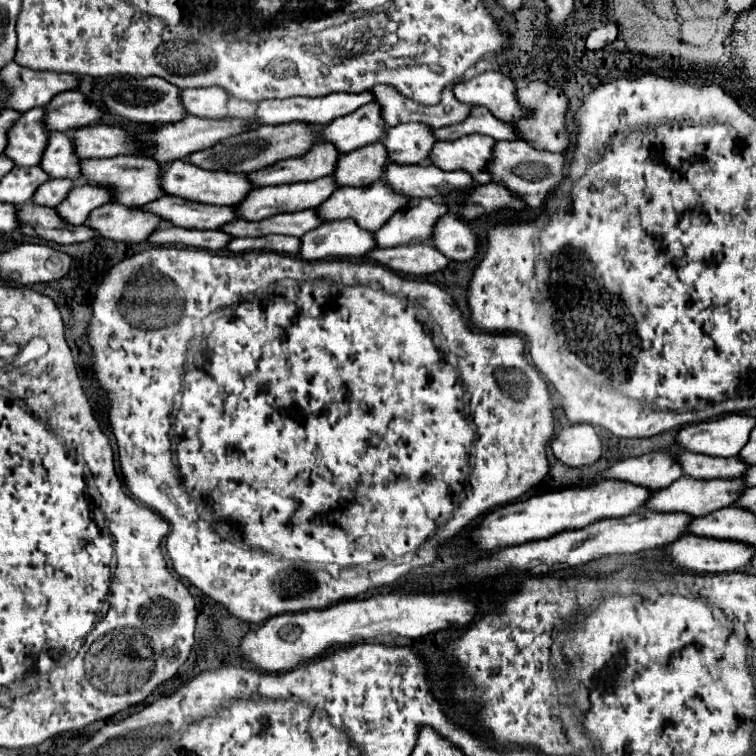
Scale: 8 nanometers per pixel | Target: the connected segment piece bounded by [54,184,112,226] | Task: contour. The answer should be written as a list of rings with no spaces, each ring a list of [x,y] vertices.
[[[82,184],[74,186],[72,192],[68,192],[68,196],[54,210],[64,222],[78,226],[88,220],[88,212],[92,212],[92,208],[98,208],[110,200],[112,196],[108,196],[106,188],[92,188],[92,184]]]

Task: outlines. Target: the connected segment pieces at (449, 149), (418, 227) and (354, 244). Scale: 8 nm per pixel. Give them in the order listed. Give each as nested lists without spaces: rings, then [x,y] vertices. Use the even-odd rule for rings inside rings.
[[[460,136],[452,142],[436,142],[428,160],[440,170],[462,170],[478,184],[488,184],[490,176],[486,164],[490,164],[492,158],[492,144],[494,140],[488,136]]]
[[[408,200],[408,204],[398,210],[380,230],[374,232],[374,242],[378,248],[400,246],[410,240],[430,240],[432,224],[444,216],[448,208],[442,202],[432,200]]]
[[[350,220],[324,222],[306,232],[300,242],[300,258],[308,262],[326,258],[362,258],[376,248],[376,244],[372,244],[372,232],[364,232],[360,226],[350,224]]]

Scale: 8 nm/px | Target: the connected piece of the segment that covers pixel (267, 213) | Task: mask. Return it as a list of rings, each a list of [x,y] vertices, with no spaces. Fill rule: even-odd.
[[[324,176],[320,180],[312,180],[312,182],[304,182],[304,184],[280,184],[280,186],[264,186],[264,188],[254,188],[252,192],[248,192],[248,196],[236,204],[234,212],[238,218],[242,220],[264,220],[276,214],[284,214],[284,212],[298,212],[298,210],[312,210],[318,208],[334,190],[336,190],[336,182],[332,180],[332,176]]]

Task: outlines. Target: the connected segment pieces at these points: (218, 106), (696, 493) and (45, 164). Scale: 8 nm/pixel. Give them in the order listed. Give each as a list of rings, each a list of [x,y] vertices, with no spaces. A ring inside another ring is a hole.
[[[188,88],[180,90],[182,106],[188,114],[200,118],[226,118],[228,94],[222,88]]]
[[[682,476],[668,488],[652,492],[652,496],[644,504],[644,508],[652,510],[652,512],[684,512],[684,514],[698,518],[698,516],[706,516],[708,512],[734,504],[736,496],[742,490],[744,490],[744,484],[738,478],[734,478],[734,480],[692,480],[690,476]]]
[[[50,132],[48,144],[42,152],[40,168],[50,178],[70,178],[80,182],[80,158],[72,152],[72,140],[64,132]]]

